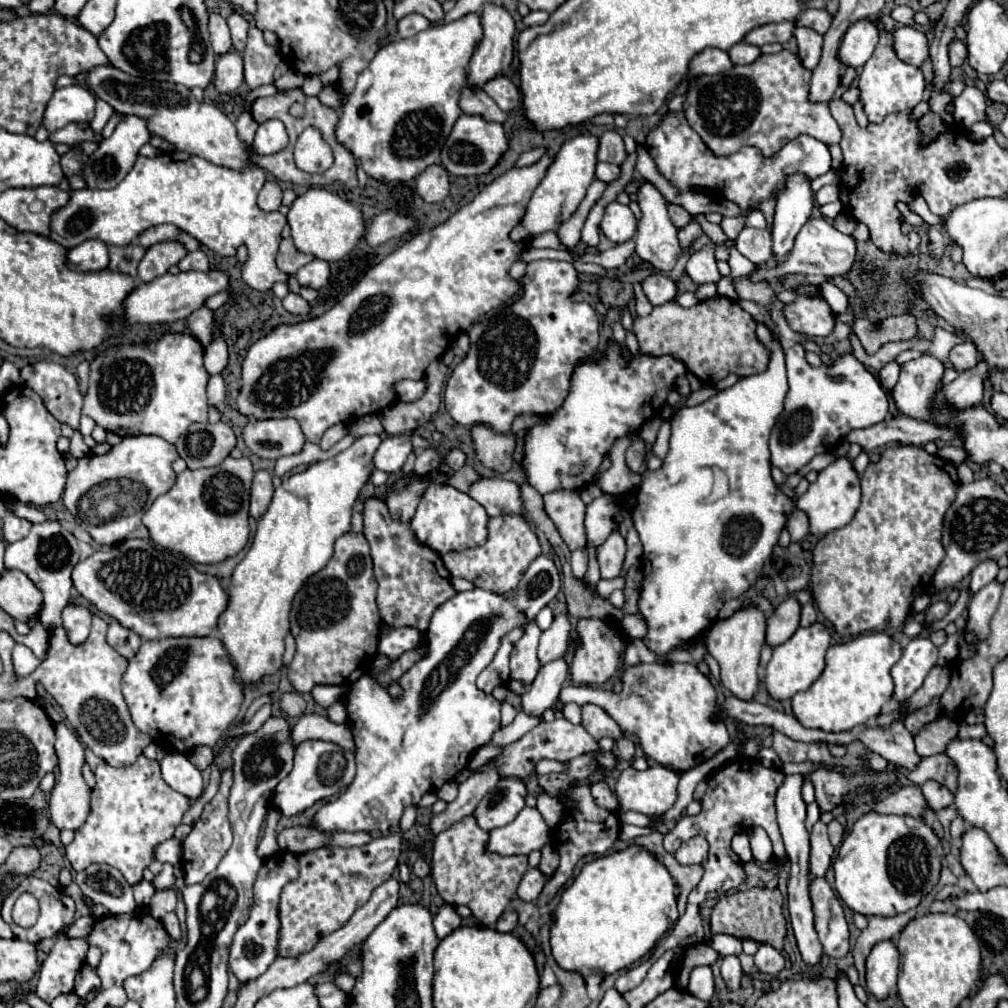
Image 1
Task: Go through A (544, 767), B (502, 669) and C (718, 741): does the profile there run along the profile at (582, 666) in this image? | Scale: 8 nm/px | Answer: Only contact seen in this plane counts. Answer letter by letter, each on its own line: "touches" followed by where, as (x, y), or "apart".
A: apart
B: apart
C: touches (590, 685)

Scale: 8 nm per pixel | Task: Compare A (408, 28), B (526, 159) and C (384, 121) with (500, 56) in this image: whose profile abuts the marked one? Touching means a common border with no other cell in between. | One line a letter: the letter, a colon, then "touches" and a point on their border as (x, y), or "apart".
A: apart
B: apart
C: touches (474, 47)

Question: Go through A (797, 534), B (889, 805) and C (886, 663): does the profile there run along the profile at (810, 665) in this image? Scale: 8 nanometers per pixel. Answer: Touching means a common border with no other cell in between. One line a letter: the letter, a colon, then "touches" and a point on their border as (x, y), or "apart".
A: apart
B: apart
C: touches (818, 675)

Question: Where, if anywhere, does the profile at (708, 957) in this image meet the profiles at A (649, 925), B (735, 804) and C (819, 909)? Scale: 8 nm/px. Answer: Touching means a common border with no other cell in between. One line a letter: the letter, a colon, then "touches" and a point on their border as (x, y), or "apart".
A: apart
B: touches (693, 944)
C: apart

